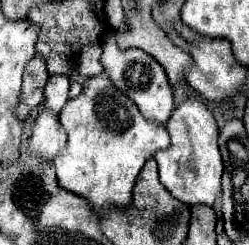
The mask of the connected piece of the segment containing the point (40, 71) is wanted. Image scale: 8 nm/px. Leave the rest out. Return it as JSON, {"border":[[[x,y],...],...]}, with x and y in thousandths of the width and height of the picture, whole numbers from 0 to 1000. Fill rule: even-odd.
{"border":[[[137,229],[96,286],[96,343],[88,343],[88,384],[80,384],[80,416],[112,424],[112,473],[96,482],[96,522],[120,514],[112,482],[129,465],[145,465],[137,449],[153,441],[153,424],[169,424],[169,392],[177,392],[177,351],[193,327],[193,294],[185,294],[185,253],[169,229]]]}

